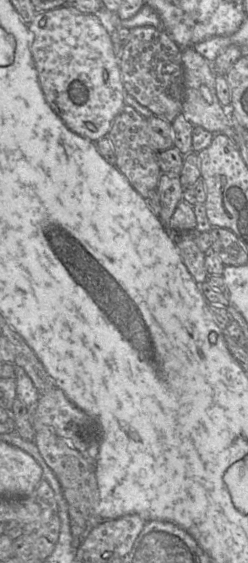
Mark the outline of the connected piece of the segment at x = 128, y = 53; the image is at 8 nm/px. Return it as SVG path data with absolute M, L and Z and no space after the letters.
M152 26L130 29L129 41L124 46L119 70L125 94L148 108L155 116L168 122L182 113L184 73L181 48L165 30Z

